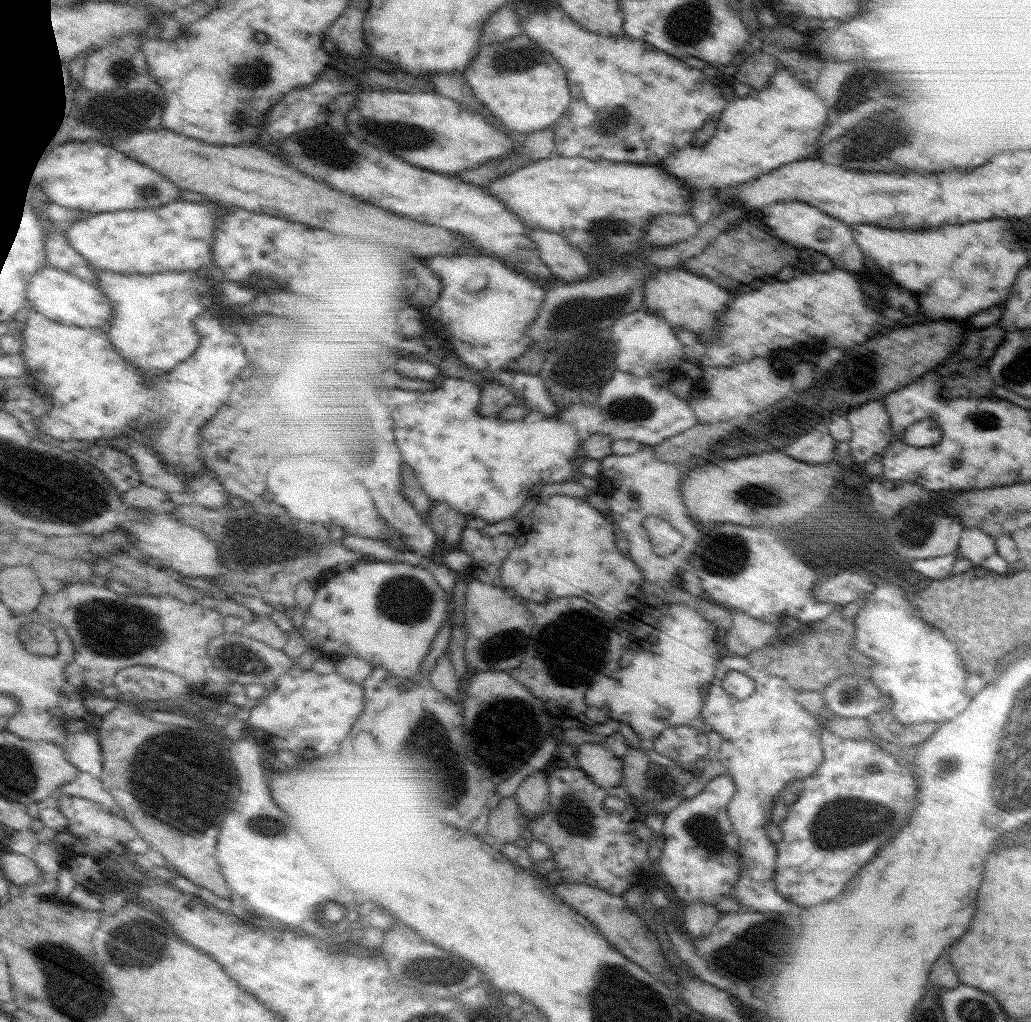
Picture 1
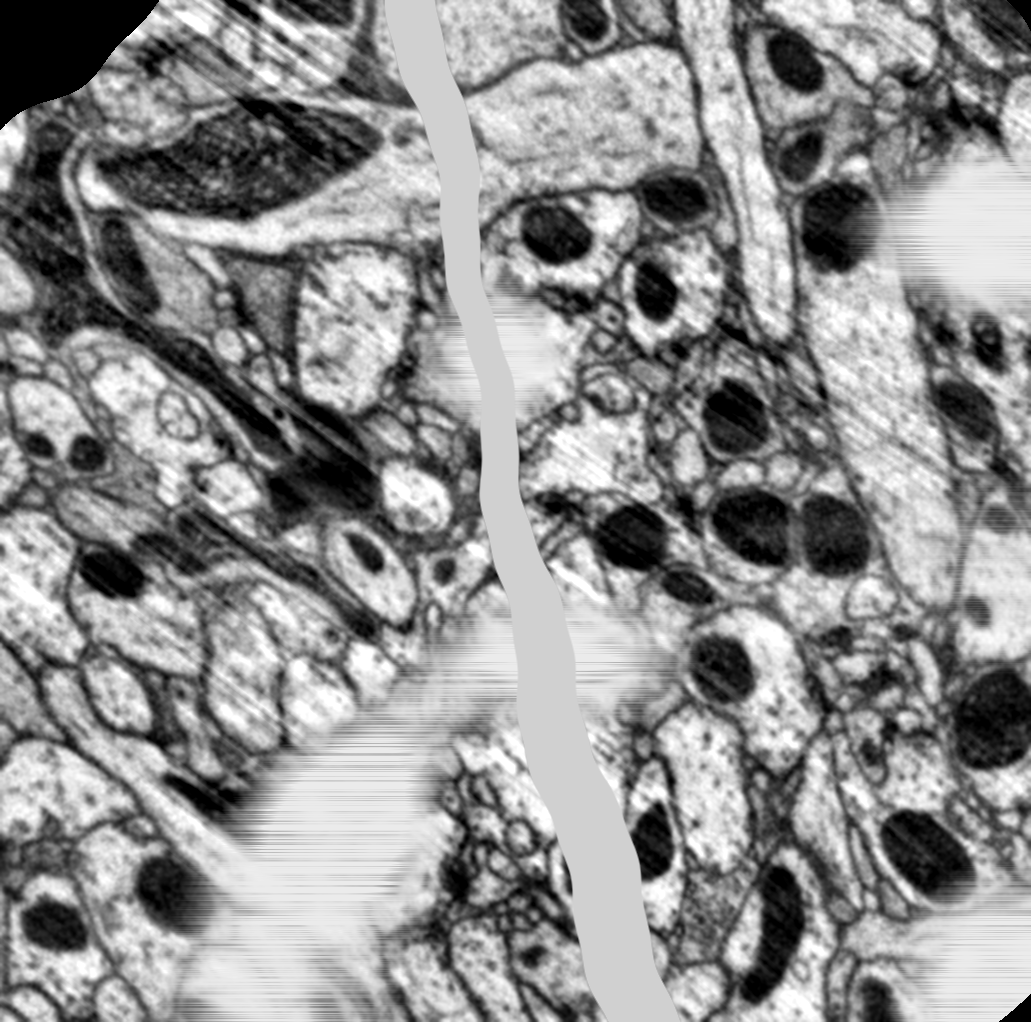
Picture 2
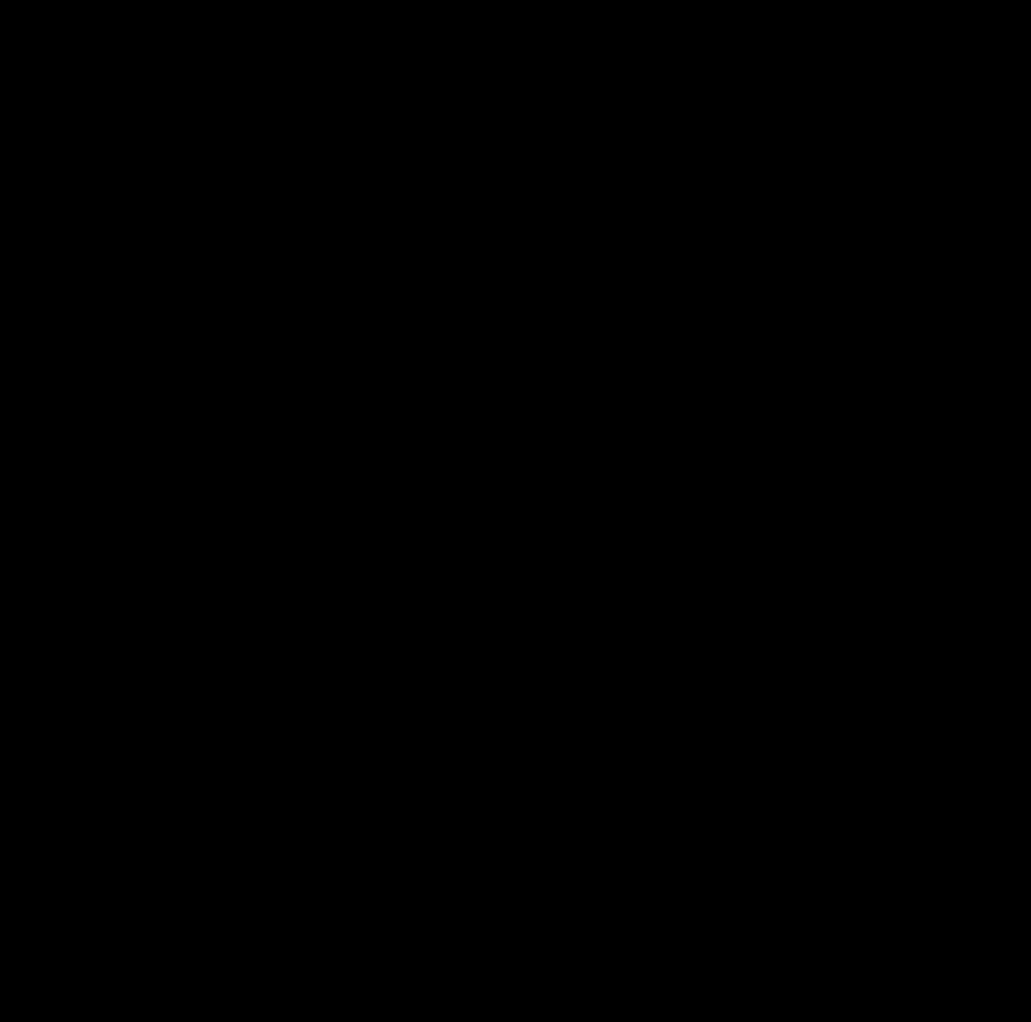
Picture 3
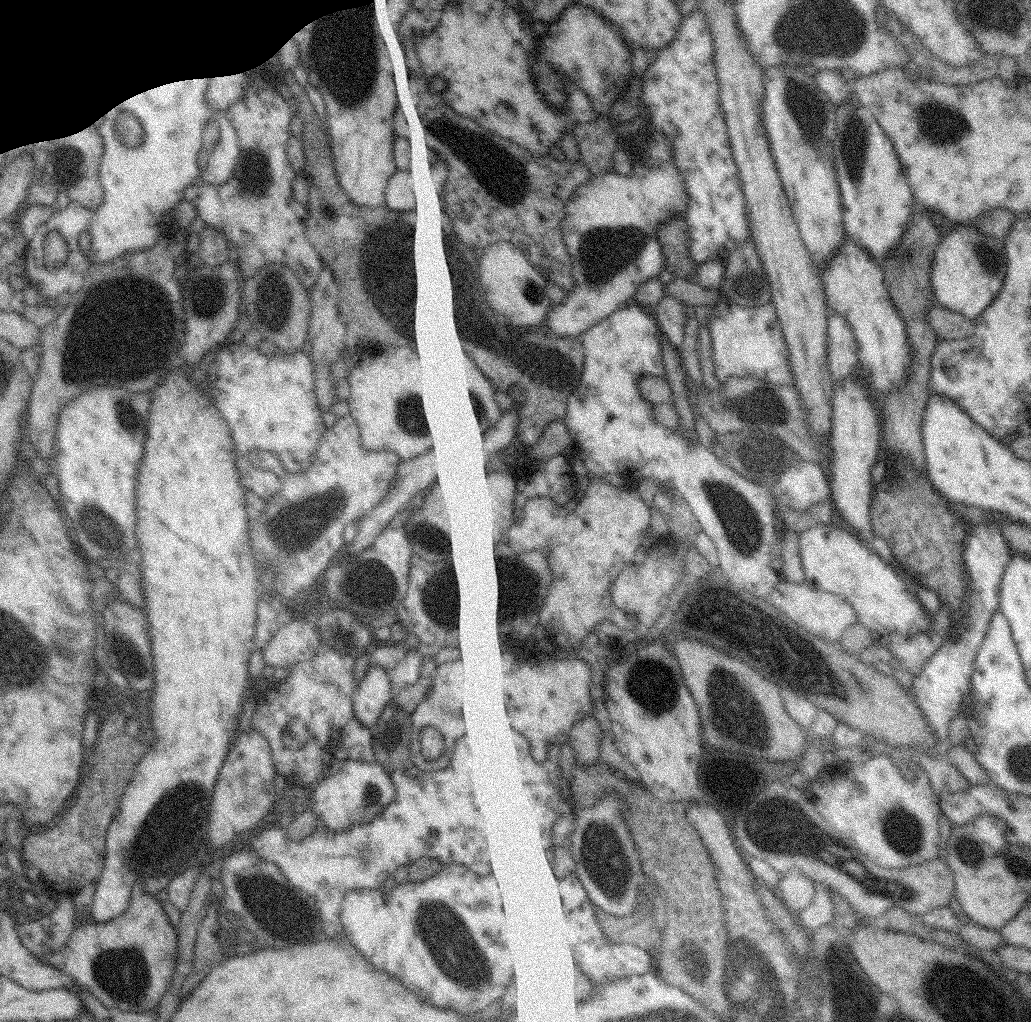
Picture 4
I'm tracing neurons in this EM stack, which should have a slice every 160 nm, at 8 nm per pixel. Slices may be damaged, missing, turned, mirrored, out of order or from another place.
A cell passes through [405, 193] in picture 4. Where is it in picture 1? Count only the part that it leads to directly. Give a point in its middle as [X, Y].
[96, 395]

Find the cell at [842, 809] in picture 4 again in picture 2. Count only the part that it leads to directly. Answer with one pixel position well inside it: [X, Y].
[130, 388]

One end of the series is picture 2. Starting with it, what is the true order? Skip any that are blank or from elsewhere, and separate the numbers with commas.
2, 1, 4

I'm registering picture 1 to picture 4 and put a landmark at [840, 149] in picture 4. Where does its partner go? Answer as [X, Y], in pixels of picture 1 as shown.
[359, 134]

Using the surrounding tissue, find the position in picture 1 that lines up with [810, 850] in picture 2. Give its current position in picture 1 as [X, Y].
[227, 551]

